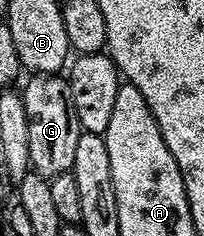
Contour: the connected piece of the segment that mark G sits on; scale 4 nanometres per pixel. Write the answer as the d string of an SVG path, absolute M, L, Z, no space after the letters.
M31 74L27 87L22 87L25 116L29 116L29 160L34 173L50 180L70 170L77 152L81 127L73 108L71 87L66 77L59 74Z

